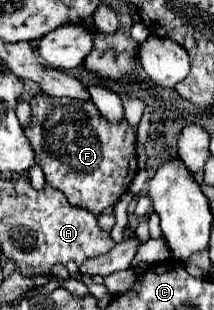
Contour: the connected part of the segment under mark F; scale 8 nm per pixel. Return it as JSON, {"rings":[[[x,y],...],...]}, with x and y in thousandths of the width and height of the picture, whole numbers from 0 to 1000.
{"rings":[[[173,300],[145,319],[145,384],[107,423],[145,455],[220,590],[304,623],[332,661],[388,668],[435,694],[528,668],[640,558],[631,416],[593,390],[556,403],[500,397],[435,332]]]}

